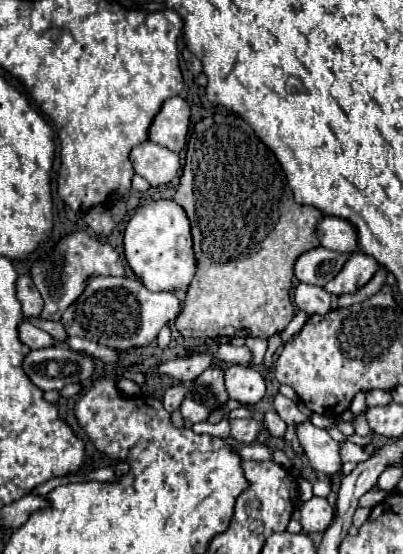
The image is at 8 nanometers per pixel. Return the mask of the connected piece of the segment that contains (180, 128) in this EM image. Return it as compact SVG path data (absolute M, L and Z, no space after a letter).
M180 96L168 98L150 124L148 140L172 152L180 152L186 144L188 122L190 122L188 104Z

